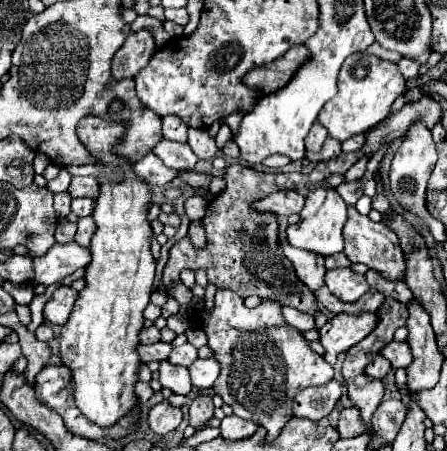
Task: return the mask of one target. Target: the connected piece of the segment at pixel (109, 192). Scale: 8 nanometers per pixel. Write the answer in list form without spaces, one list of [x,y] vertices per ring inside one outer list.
[[[86,116],[78,124],[78,136],[86,148],[106,166],[122,166],[124,182],[114,184],[100,178],[100,196],[94,206],[96,234],[92,238],[92,262],[86,268],[86,288],[78,294],[70,320],[60,334],[62,362],[72,370],[72,382],[76,386],[76,406],[80,412],[98,426],[112,426],[126,412],[132,410],[136,396],[136,372],[140,358],[136,352],[138,332],[144,324],[144,308],[150,302],[150,290],[154,282],[154,258],[150,254],[150,222],[146,220],[150,190],[148,184],[138,180],[128,160],[118,160],[110,148],[122,136],[124,124]]]

